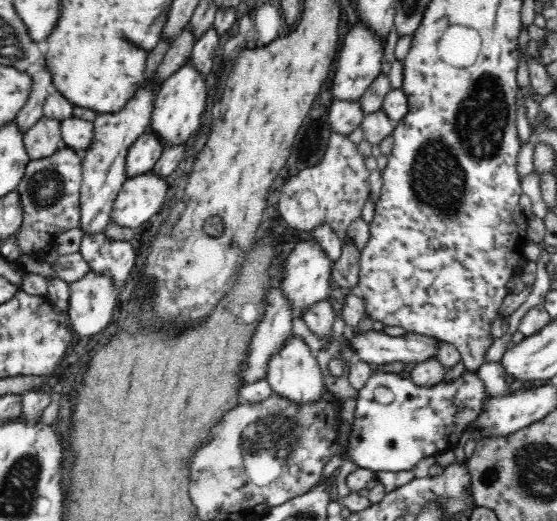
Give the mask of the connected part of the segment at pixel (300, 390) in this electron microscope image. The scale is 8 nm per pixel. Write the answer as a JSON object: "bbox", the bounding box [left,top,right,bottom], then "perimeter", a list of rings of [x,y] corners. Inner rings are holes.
{"bbox":[266,336,326,407],"perimeter":[[[293,336],[277,355],[271,356],[266,380],[269,382],[273,393],[283,396],[284,399],[298,405],[298,407],[311,407],[311,405],[319,403],[323,399],[323,392],[326,390],[318,359],[306,343]]]}

